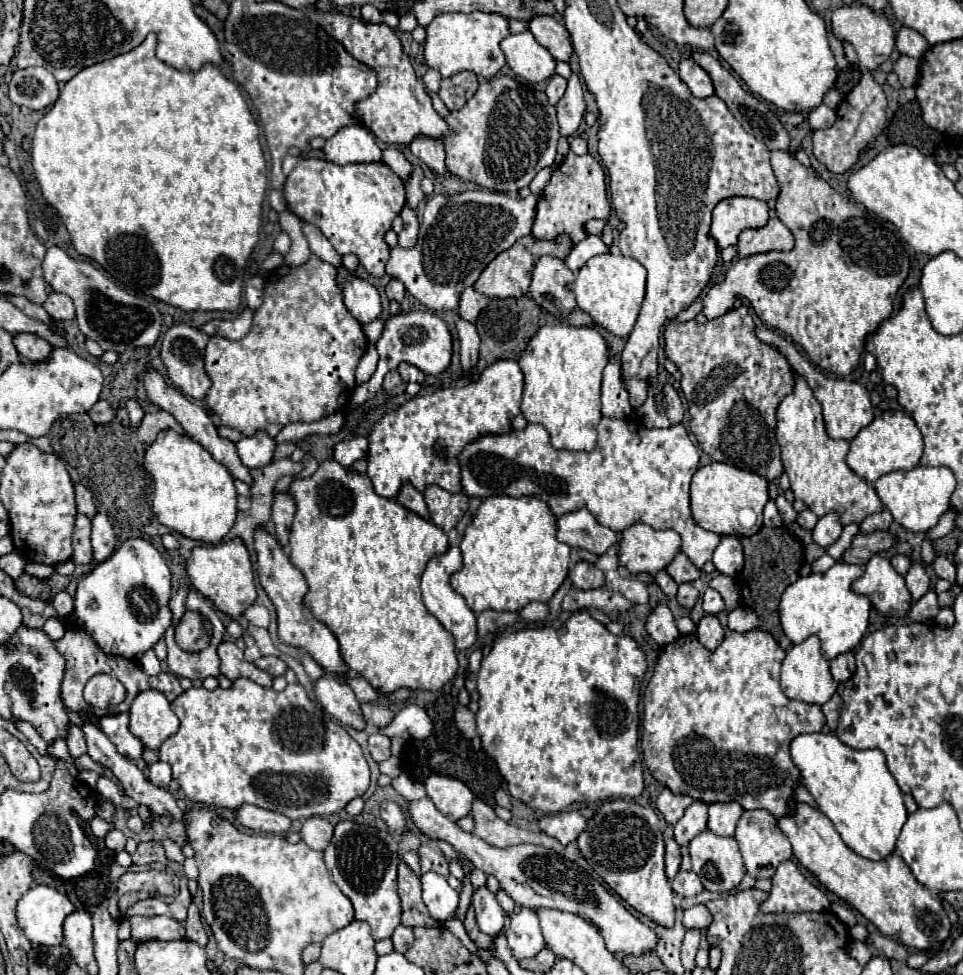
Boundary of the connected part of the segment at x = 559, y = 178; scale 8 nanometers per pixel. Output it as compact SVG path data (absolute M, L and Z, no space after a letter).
M570 151L564 163L558 169L554 169L550 183L544 187L538 199L532 235L544 241L554 241L560 235L568 235L572 245L576 245L588 237L584 229L586 223L596 217L610 217L610 209L612 207L610 207L608 191L606 191L606 175L600 163L590 153L580 157Z

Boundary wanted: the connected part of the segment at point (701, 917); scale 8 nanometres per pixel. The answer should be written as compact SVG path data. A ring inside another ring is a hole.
M694 905L690 909L684 911L684 927L698 927L698 929L708 929L708 925L712 923L712 913L708 911L706 905Z

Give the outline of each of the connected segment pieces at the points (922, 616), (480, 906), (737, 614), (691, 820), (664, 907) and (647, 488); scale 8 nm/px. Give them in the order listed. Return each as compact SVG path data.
M928 591L916 605L910 607L908 619L912 623L926 623L926 621L932 621L938 611L940 611L940 605L938 605L936 593L934 591Z
M480 887L472 895L472 907L476 911L476 921L482 933L496 935L504 927L504 911L496 901L496 895L486 887Z
M736 607L730 615L728 615L728 627L732 631L738 631L738 633L744 633L744 631L750 631L750 629L756 629L758 627L758 617L752 609L748 607Z
M694 801L682 819L674 825L674 839L678 845L688 845L700 831L706 829L708 823L708 805L704 801Z
M614 799L604 803L596 815L588 821L588 829L576 839L584 859L588 865L604 879L610 889L614 889L628 905L632 905L638 913L644 917L652 919L654 923L662 927L672 927L674 925L674 891L670 887L670 881L664 871L664 841L662 841L662 831L660 831L660 821L658 815L650 807L642 807L638 803L626 801L626 799Z
M602 417L598 423L598 445L590 453L570 453L558 451L550 445L550 437L542 425L528 423L522 431L506 433L504 437L480 437L480 441L466 445L460 455L462 467L462 487L470 497L492 497L492 495L510 495L522 497L530 495L550 505L556 517L566 513L588 509L596 521L616 533L624 531L632 523L640 521L654 529L674 529L682 537L680 551L688 555L688 559L702 569L706 561L712 559L716 545L720 543L720 535L702 529L696 525L690 513L690 481L700 463L700 453L690 441L682 423L670 425L664 429L646 429L642 423L632 419L612 419Z

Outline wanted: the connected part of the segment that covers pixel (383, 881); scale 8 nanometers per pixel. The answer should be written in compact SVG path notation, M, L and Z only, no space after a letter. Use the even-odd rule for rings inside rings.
M342 821L336 825L334 837L324 849L324 861L334 877L334 883L352 901L356 919L366 921L372 927L372 937L376 941L392 937L402 915L396 881L396 869L400 861L396 839L388 831L378 831L354 821Z

